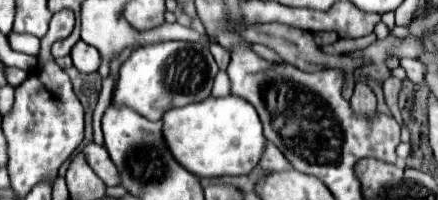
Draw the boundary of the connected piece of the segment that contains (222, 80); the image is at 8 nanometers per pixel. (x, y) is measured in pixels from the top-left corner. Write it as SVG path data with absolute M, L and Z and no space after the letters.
M219 71L219 75L215 77L213 95L215 95L215 97L225 97L225 95L229 95L229 89L231 89L231 83L229 83L227 73L225 73L225 71Z

